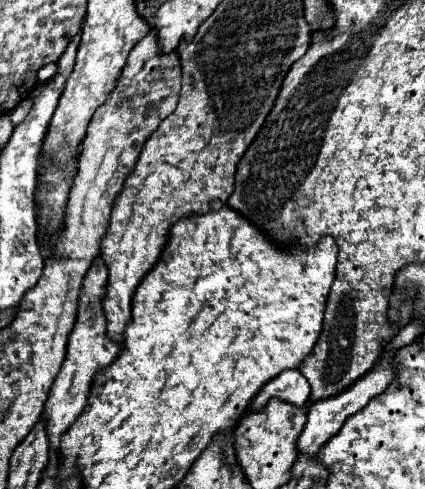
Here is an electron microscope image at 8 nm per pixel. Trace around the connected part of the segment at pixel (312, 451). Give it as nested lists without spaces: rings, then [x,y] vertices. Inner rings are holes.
[[[384,353],[382,361],[378,367],[374,367],[368,375],[364,375],[362,379],[358,379],[352,387],[348,387],[344,393],[340,395],[334,395],[334,397],[328,397],[328,399],[322,399],[322,401],[316,401],[308,407],[308,421],[306,421],[306,427],[304,431],[300,433],[298,437],[298,455],[316,455],[320,451],[320,447],[334,435],[340,431],[340,427],[344,425],[344,421],[360,411],[372,397],[376,397],[378,393],[382,393],[388,383],[392,381],[392,367],[388,365],[388,357],[392,357],[394,353]]]

